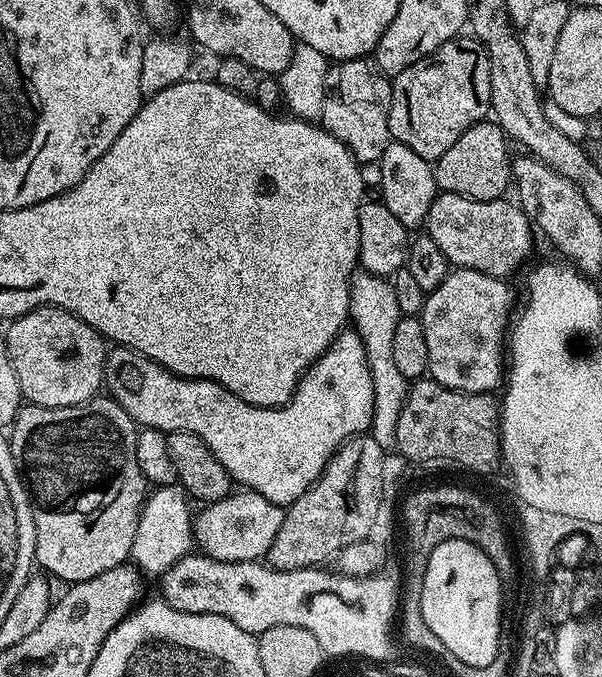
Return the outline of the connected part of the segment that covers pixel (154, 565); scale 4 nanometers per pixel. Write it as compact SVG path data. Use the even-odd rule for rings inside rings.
M160 486L147 497L140 510L138 530L134 534L131 559L141 573L163 574L177 564L182 557L189 555L194 548L194 516L188 513L189 501L185 493L176 486Z

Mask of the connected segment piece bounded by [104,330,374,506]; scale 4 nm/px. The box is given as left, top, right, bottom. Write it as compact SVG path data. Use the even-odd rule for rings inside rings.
M345 330L339 332L334 338L334 342L329 348L323 352L312 363L300 380L300 384L294 390L294 394L288 399L287 404L281 404L278 408L256 408L253 404L247 404L242 398L238 398L230 390L226 390L220 384L215 384L213 380L188 380L185 376L175 376L170 370L166 370L162 365L154 363L150 358L146 358L142 354L138 354L133 348L113 347L107 353L106 363L104 365L104 379L106 388L109 388L111 399L119 402L126 410L126 414L131 420L135 420L137 425L146 428L157 428L162 433L169 432L193 432L198 434L198 438L202 438L202 442L206 442L206 446L210 446L210 450L214 454L214 458L218 458L218 462L222 462L222 466L232 476L233 481L237 485L243 486L247 491L262 494L262 498L266 498L270 502L281 506L293 504L302 493L312 486L315 480L322 475L328 460L348 440L351 440L357 434L364 434L371 429L372 411L374 410L374 382L370 378L370 366L366 362L366 354L364 353L364 343L362 338L355 330Z

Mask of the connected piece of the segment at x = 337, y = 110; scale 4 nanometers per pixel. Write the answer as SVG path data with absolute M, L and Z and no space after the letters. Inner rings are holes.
M367 59L346 60L331 65L326 74L324 108L320 112L323 127L338 142L348 147L361 165L375 165L390 142L388 135L388 103L392 97L389 77L377 70Z

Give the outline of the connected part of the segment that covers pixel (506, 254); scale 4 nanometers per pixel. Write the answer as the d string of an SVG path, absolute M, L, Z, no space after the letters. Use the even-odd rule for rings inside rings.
M440 192L436 201L430 206L426 221L426 234L434 238L438 250L446 254L449 265L456 268L469 268L478 270L482 274L499 276L501 278L511 277L511 272L515 268L520 268L528 260L528 255L532 252L532 232L533 225L530 223L528 215L520 209L519 203L511 202L507 204L507 199L499 200L471 200L462 194L450 194Z

